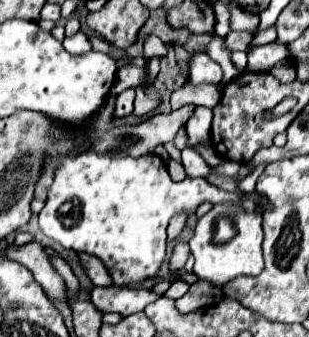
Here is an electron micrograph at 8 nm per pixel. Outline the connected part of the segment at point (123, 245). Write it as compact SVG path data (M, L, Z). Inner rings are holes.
M68 153L54 169L54 183L40 211L40 229L64 249L102 259L114 285L136 285L158 275L166 257L166 227L176 213L194 213L200 203L238 201L240 191L222 191L206 179L186 177L174 183L154 153L138 159L114 153Z

